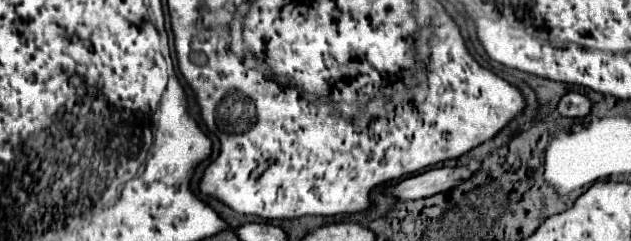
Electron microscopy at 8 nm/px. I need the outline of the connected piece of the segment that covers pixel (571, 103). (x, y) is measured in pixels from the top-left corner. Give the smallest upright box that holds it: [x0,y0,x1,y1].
[557,93,591,117]

